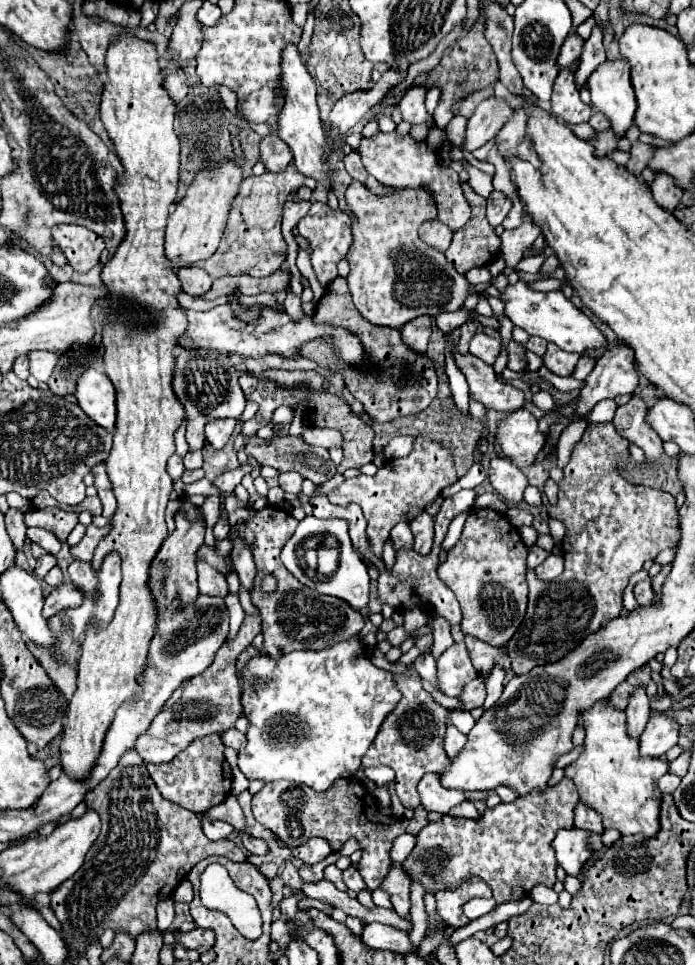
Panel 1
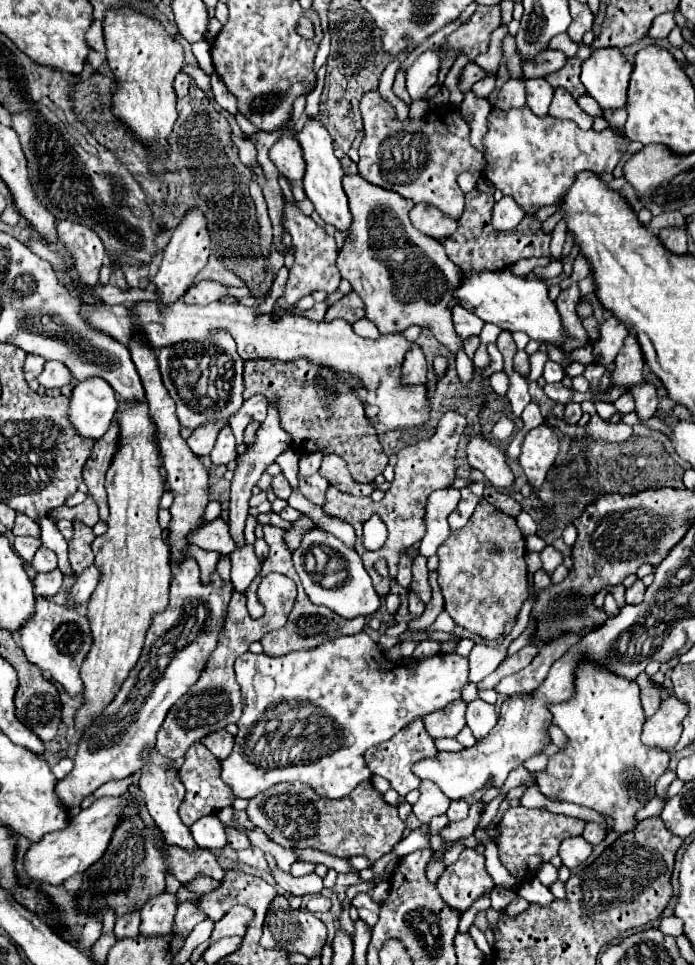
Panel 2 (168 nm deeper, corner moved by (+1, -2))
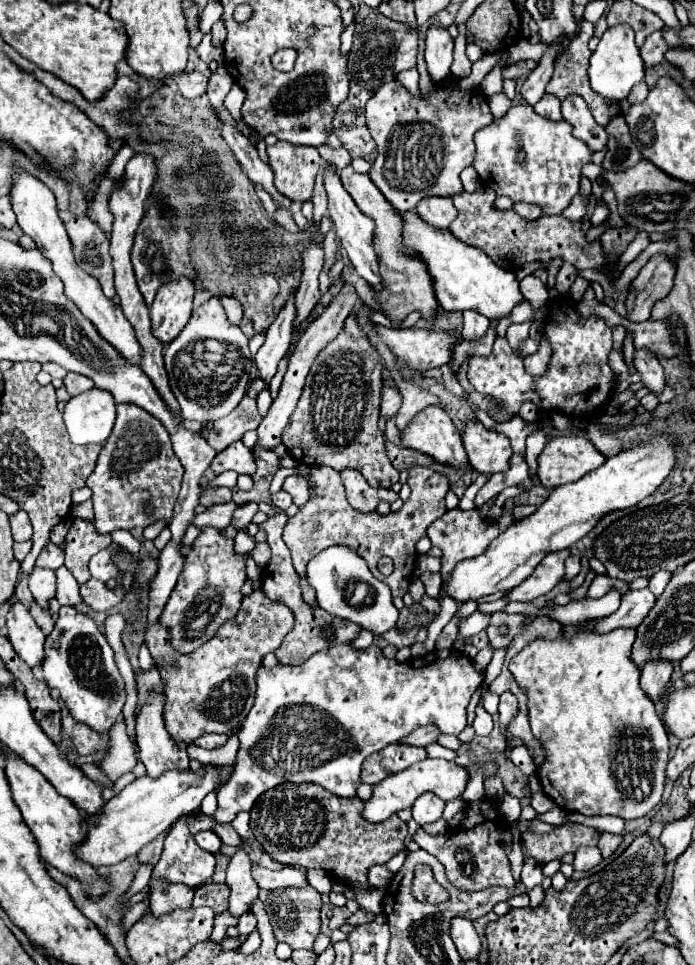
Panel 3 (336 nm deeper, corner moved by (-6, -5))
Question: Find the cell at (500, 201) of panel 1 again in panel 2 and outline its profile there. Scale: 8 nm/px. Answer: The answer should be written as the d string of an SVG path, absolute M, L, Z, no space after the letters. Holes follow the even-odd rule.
M502 196L502 200L498 200L492 208L492 226L496 230L514 230L524 218L524 210L522 206L516 204L514 198Z

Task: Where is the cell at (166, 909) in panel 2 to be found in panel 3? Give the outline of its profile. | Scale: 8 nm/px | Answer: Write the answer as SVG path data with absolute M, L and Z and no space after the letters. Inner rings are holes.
M151 879L151 913L169 913L171 909L191 907L193 889L181 883L169 883L165 879Z

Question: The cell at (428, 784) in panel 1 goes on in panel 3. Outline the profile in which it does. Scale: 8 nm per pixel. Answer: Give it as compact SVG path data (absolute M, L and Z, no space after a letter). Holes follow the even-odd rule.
M425 793L425 795L419 797L419 799L415 801L415 805L411 807L413 819L415 819L419 825L433 823L433 821L437 821L437 819L441 817L443 805L445 805L445 801L439 801L439 797L435 797L433 793Z

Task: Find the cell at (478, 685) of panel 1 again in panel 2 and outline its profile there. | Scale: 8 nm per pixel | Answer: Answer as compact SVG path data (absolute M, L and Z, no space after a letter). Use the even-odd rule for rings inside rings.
M460 698L460 700L452 702L452 704L448 704L446 708L428 714L424 718L424 724L426 724L428 734L432 734L432 738L456 736L464 728L464 724L466 724L466 720L464 720L466 706L468 704Z

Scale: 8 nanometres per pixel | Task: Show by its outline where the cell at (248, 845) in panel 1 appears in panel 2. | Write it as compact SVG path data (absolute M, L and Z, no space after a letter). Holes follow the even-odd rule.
M226 828L226 836L228 836L228 846L234 848L234 850L244 850L244 848L250 848L250 840L246 834L234 830L234 828Z

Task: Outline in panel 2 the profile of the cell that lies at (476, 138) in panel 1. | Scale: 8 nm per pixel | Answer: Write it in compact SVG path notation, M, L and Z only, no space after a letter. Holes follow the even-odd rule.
M508 80L498 96L492 100L492 110L512 110L512 108L522 108L526 104L526 94L524 94L524 80L512 82Z

